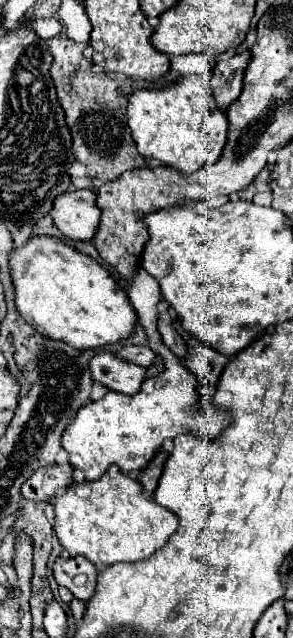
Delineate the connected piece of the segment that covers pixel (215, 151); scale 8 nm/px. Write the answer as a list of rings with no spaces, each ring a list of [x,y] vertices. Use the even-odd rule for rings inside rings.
[[[210,74],[184,76],[166,90],[136,90],[128,100],[128,118],[138,152],[182,174],[214,164],[226,144],[228,120],[216,108],[210,92]]]

